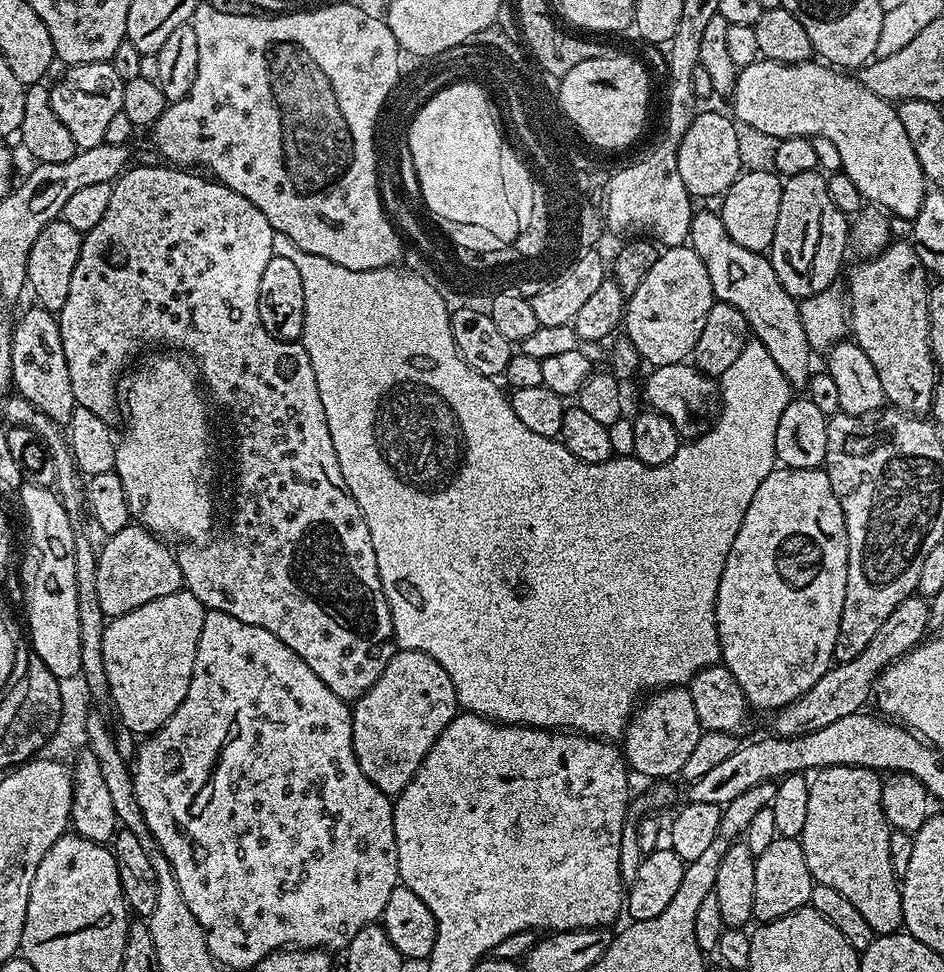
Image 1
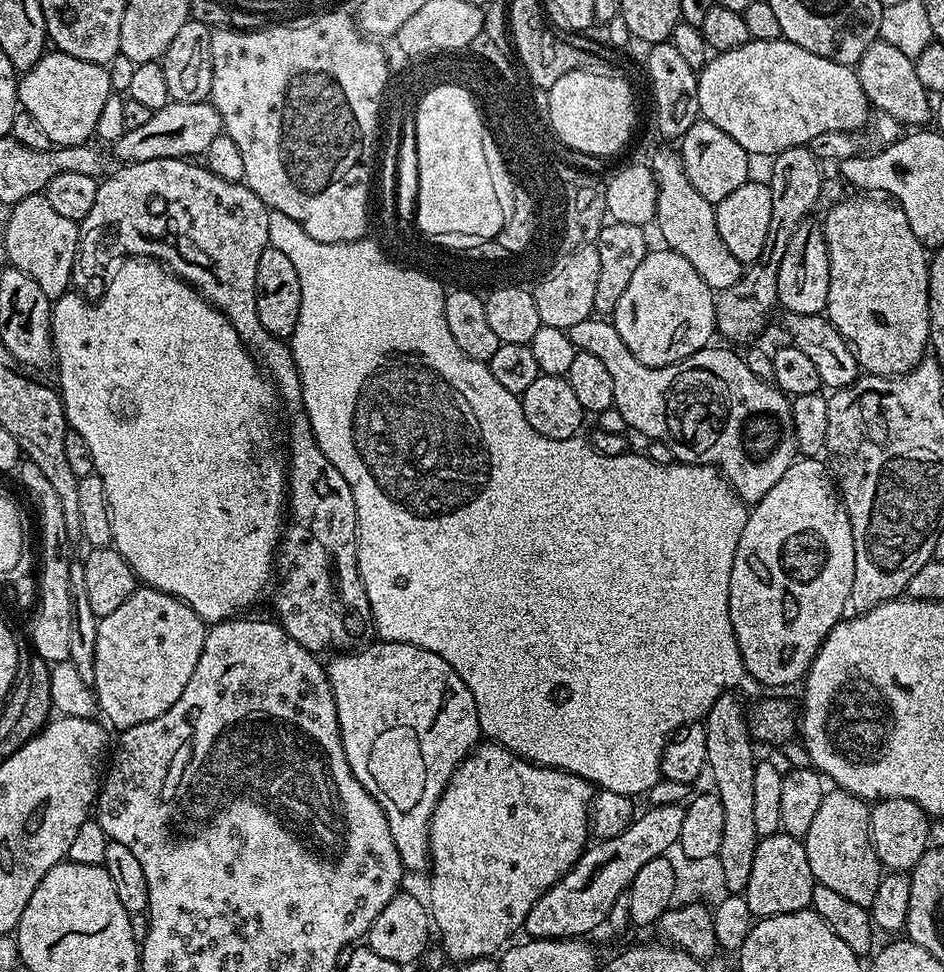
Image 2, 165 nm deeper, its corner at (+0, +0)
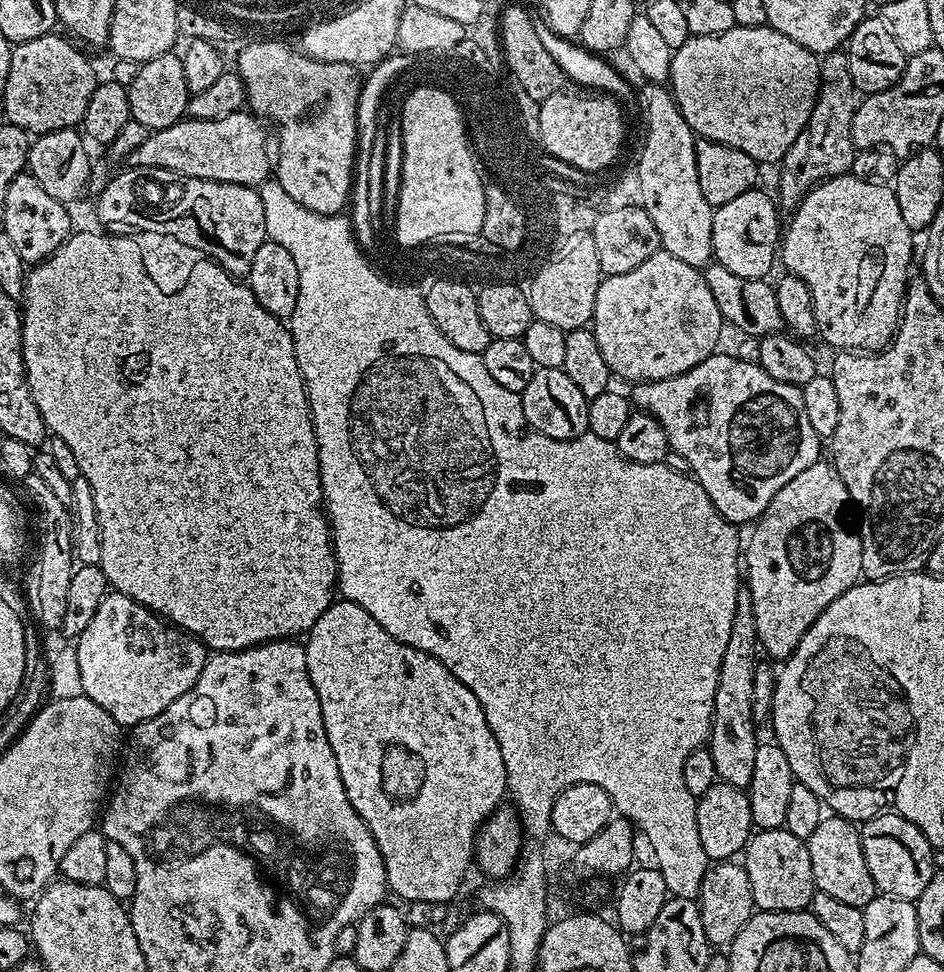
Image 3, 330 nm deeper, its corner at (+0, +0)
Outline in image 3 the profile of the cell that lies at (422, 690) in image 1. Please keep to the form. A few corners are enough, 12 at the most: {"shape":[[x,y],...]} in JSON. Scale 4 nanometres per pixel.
{"shape":[[337,599],[304,644],[389,889],[444,906],[508,792],[478,698]]}

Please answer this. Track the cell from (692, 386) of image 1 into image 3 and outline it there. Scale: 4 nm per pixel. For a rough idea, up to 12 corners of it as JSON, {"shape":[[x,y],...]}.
{"shape":[[708,356],[630,399],[751,525],[821,459],[797,385]]}

